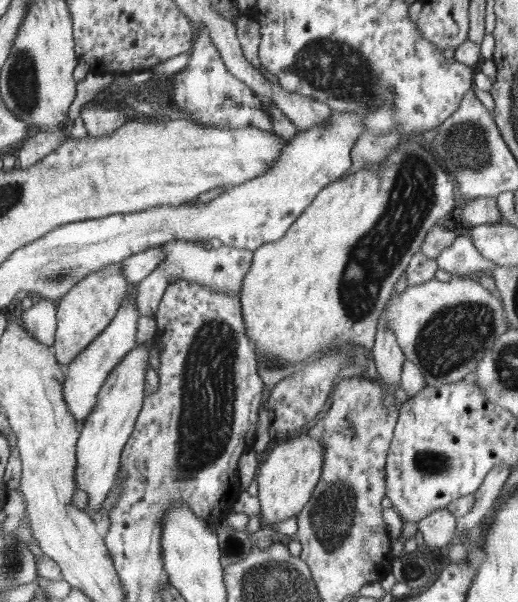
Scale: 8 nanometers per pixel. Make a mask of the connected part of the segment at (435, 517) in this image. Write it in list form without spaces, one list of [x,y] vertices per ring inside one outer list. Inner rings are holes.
[[[447,509],[434,510],[418,523],[425,545],[446,549],[456,542],[458,518]]]

